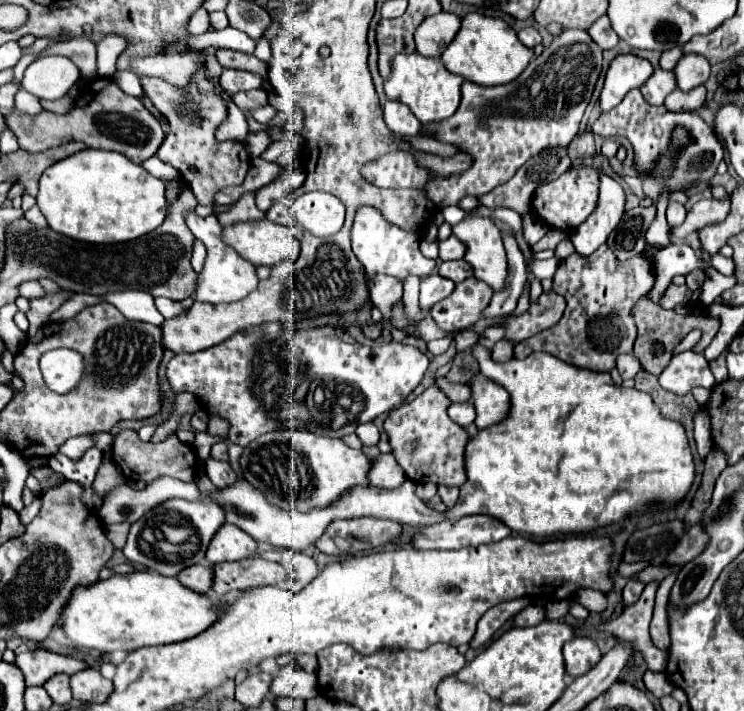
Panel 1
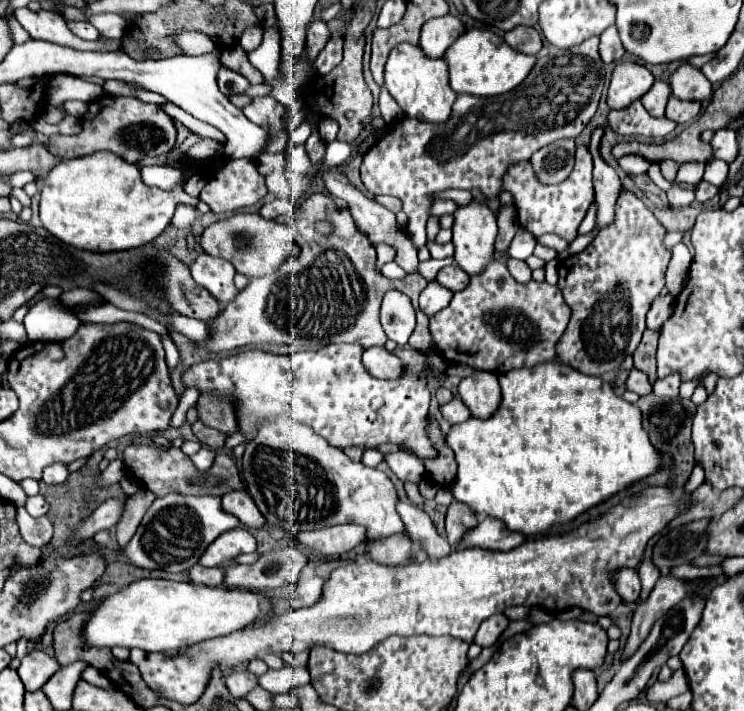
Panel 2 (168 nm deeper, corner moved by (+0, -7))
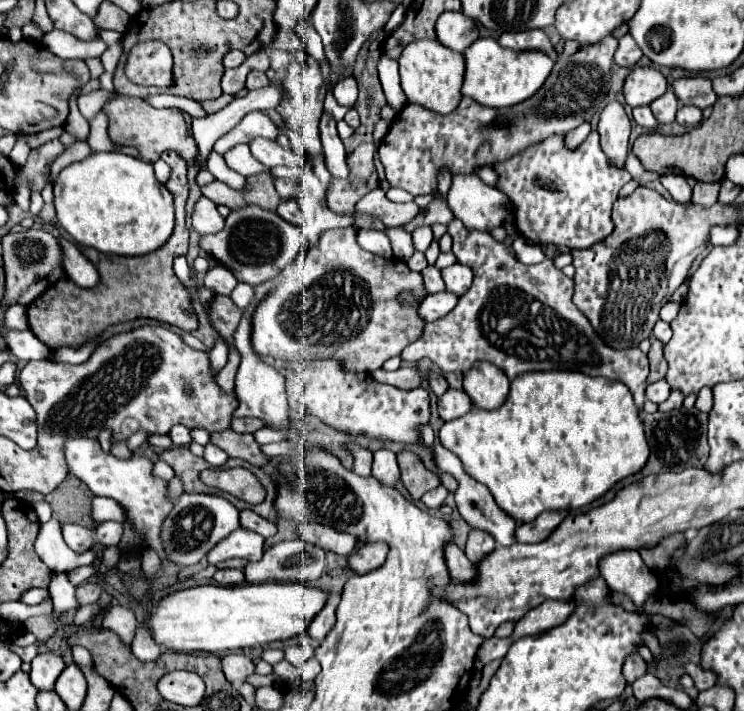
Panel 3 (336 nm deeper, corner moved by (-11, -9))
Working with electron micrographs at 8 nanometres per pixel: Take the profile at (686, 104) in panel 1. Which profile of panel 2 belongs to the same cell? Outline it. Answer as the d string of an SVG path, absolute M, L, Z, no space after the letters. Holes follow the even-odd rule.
M670 97L666 105L666 117L672 119L674 123L688 123L700 113L700 103L698 101L680 101Z

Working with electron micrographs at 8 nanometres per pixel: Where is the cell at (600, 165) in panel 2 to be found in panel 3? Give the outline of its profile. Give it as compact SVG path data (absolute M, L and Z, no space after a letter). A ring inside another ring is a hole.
M611 101L605 105L599 119L601 149L611 161L611 165L623 169L627 159L627 141L629 141L629 117L623 111L623 105Z

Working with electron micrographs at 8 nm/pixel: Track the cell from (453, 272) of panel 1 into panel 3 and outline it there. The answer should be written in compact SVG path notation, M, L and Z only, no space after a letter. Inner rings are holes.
M451 265L451 267L443 269L441 273L443 273L443 281L447 285L447 291L451 291L455 295L467 293L467 289L473 283L473 271L467 265Z

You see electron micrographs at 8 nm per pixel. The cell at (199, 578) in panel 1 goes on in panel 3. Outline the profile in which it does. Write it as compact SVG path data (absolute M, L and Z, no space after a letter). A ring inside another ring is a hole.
M217 569L213 579L219 585L239 585L239 583L245 581L241 569Z

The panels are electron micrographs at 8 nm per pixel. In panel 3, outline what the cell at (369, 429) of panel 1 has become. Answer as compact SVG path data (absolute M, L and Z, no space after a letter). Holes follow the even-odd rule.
M387 449L375 451L373 459L373 475L385 483L385 485L395 485L399 479L399 467L397 467L397 455Z

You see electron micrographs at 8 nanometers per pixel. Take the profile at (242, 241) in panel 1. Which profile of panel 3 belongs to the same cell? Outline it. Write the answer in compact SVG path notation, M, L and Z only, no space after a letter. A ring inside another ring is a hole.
M243 207L233 211L225 221L223 231L201 237L201 249L207 255L215 257L227 269L233 269L239 281L253 287L277 277L281 269L287 263L295 261L305 247L307 241L297 225L283 221L275 211L265 211L257 207Z

